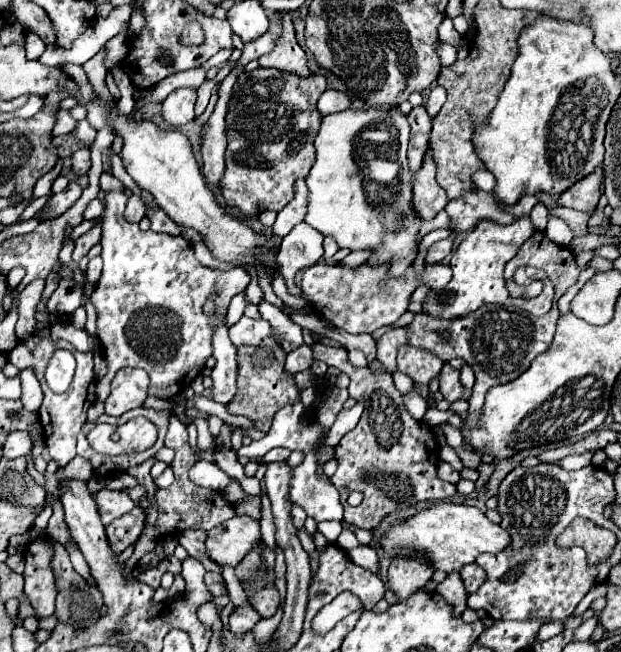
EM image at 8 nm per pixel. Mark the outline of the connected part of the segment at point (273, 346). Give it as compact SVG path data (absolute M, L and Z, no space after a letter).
M266 337L262 345L254 349L252 355L246 355L246 359L242 359L238 351L238 393L226 405L228 413L248 417L256 429L266 433L270 429L274 413L286 403L294 403L300 397L294 385L294 377L284 373L284 359L286 359L286 353L278 343L274 343L272 337Z

